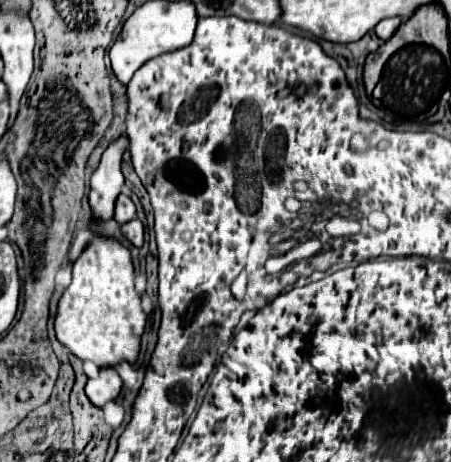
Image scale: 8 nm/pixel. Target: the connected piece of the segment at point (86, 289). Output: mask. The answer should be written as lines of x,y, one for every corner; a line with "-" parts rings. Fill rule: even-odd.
91,238
87,248
73,262
73,282
59,302
55,318
57,340
79,360
89,360
99,368
113,368
121,362
135,364
147,314
133,280
135,270
129,250
113,238

